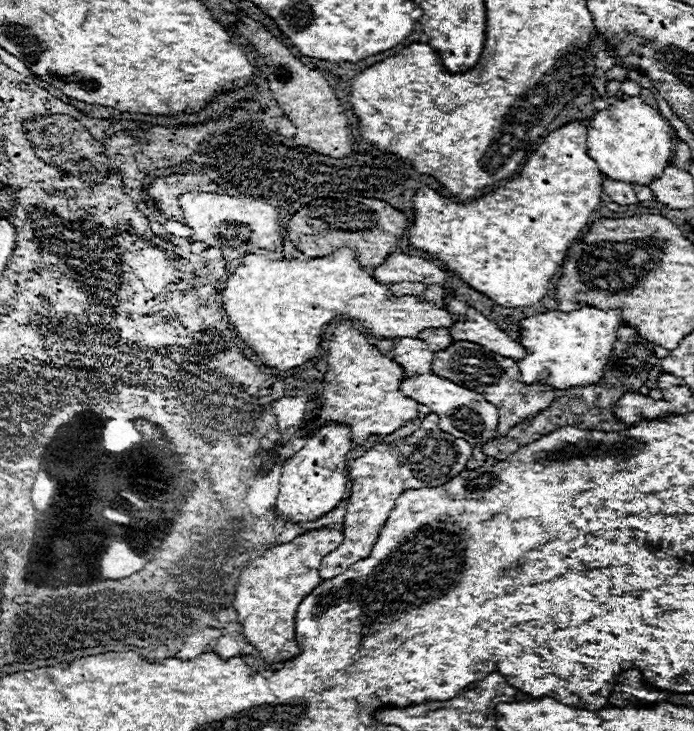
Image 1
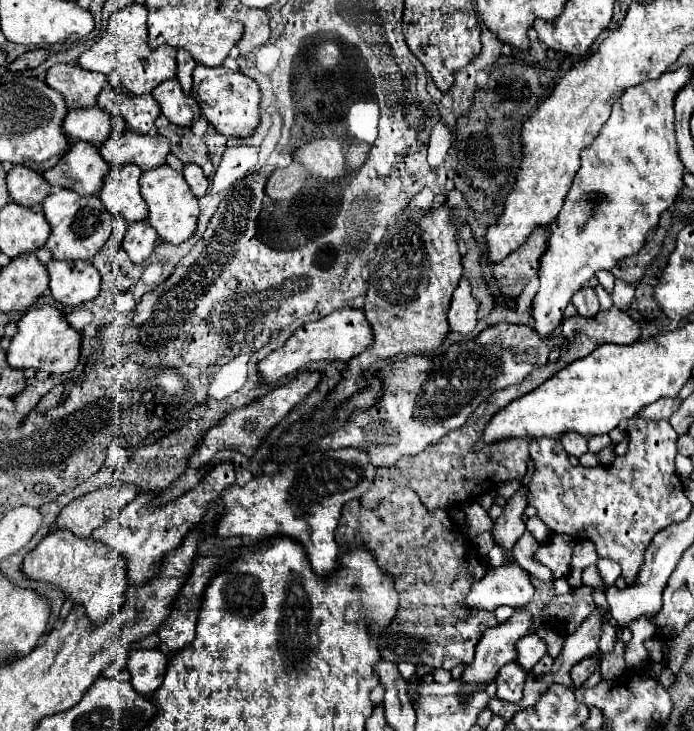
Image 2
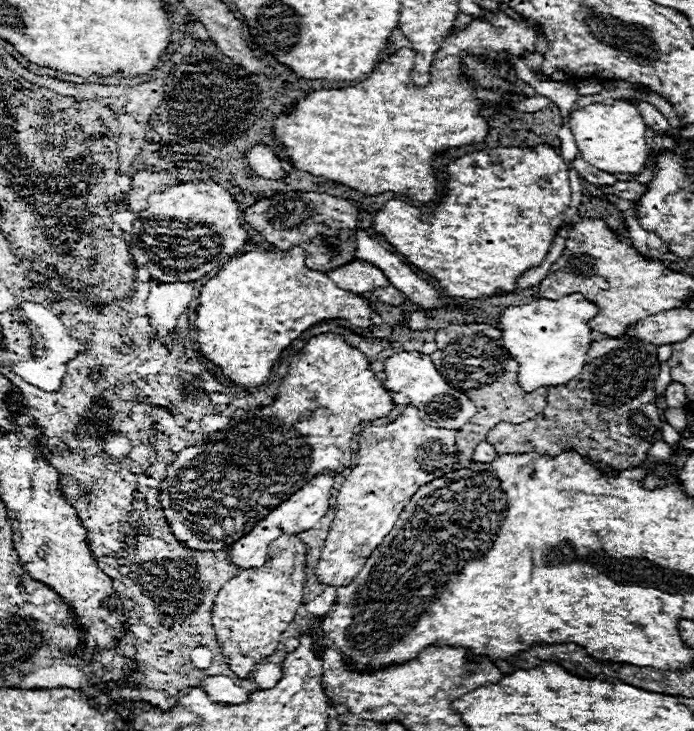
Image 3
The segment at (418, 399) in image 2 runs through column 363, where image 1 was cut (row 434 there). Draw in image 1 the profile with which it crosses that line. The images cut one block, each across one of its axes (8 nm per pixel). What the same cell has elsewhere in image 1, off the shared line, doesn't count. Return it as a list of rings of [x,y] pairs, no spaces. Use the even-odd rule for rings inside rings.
[[[428,414],[422,420],[420,430],[416,430],[414,434],[394,444],[374,444],[364,456],[348,462],[348,478],[352,480],[352,494],[348,498],[344,516],[344,540],[334,552],[324,556],[320,564],[322,580],[342,574],[354,562],[370,554],[382,526],[386,524],[390,510],[396,504],[396,498],[402,492],[426,486],[432,488],[450,482],[466,468],[470,456],[472,456],[472,446],[466,444],[466,440],[462,438],[454,438],[452,434],[442,432],[438,428],[438,416]],[[404,442],[414,442],[414,444],[404,444]]]

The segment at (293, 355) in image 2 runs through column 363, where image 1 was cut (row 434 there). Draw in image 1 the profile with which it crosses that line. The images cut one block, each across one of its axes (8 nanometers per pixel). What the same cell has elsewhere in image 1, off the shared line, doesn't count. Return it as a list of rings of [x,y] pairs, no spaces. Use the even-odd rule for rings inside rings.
[[[326,424],[306,438],[306,446],[290,458],[282,468],[280,492],[276,498],[276,510],[280,516],[294,522],[314,520],[332,508],[346,494],[348,484],[348,460],[346,454],[354,448],[350,428],[346,424]]]

